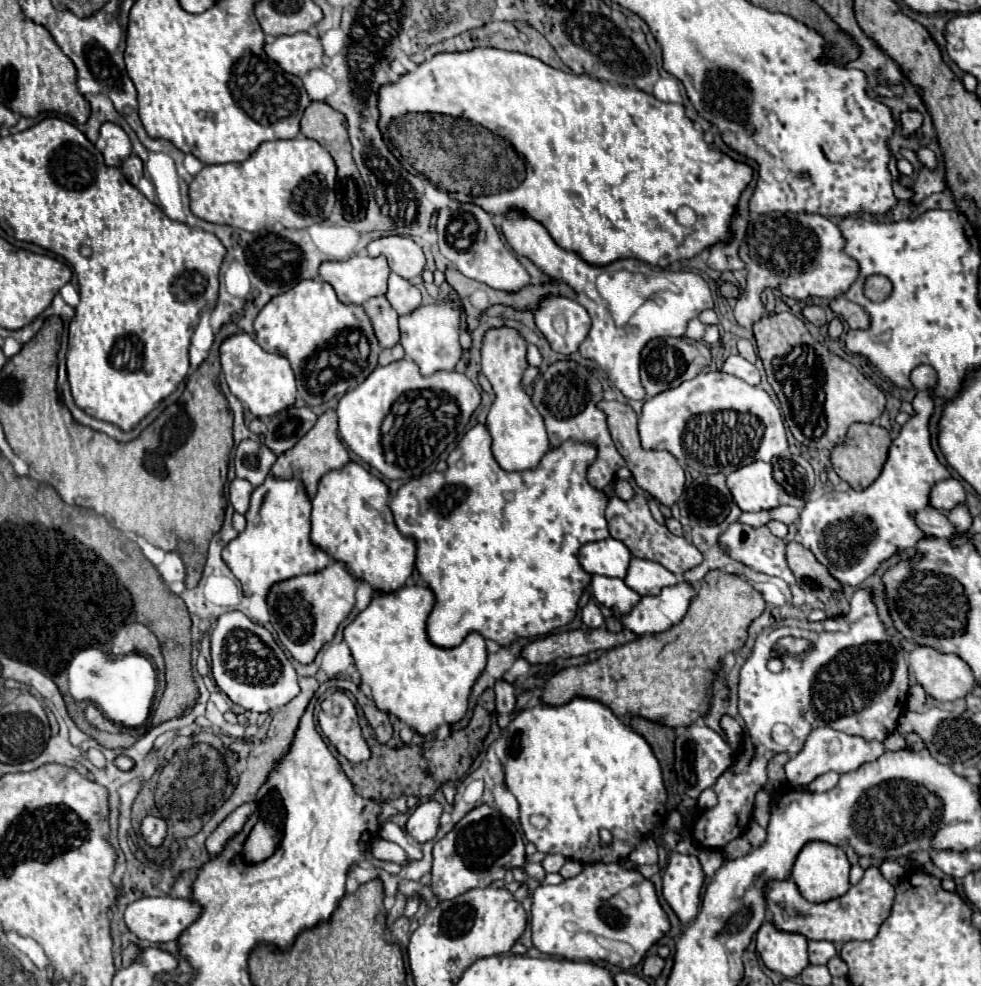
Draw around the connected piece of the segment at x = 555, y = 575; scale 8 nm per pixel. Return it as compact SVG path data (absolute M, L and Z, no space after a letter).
M475 424L461 438L457 448L449 454L445 472L423 474L419 478L409 480L407 484L403 484L399 488L395 498L391 498L389 506L391 506L391 512L395 516L395 524L397 524L399 532L403 536L413 536L413 540L417 540L417 570L419 570L421 578L427 582L427 586L435 592L435 606L433 606L433 610L429 614L429 620L427 620L427 634L429 634L429 640L435 646L453 648L453 646L461 644L463 638L469 632L479 632L483 638L491 638L491 640L495 640L497 644L503 646L503 644L509 644L513 640L517 640L517 638L549 634L553 628L565 626L575 618L579 598L581 598L583 590L591 584L591 576L581 568L581 564L577 560L577 552L587 542L609 538L607 520L605 520L605 508L607 508L609 498L605 496L603 490L593 488L589 484L589 480L587 480L587 470L591 468L595 458L597 458L597 446L593 442L577 442L577 440L569 438L561 446L551 448L535 468L521 470L521 472L507 472L497 464L497 460L495 460L495 456L491 452L491 436L489 436L487 426L485 424Z

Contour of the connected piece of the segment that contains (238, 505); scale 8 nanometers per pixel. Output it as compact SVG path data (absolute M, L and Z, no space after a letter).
M235 478L235 480L231 482L229 498L231 498L233 508L235 508L239 514L245 514L245 512L247 512L251 492L253 492L253 486L251 486L247 480L239 480L239 478Z

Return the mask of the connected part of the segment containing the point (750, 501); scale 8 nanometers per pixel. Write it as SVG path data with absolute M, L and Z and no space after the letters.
M751 462L731 472L727 476L727 486L743 512L759 512L779 504L803 508L807 502L807 494L787 494L773 478L773 464L767 462Z

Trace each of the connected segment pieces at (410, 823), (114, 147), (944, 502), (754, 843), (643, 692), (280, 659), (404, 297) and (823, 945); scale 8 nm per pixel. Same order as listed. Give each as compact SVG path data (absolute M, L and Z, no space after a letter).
M427 800L419 804L407 820L407 834L415 838L419 844L433 840L439 830L441 814L443 814L443 806L437 800Z
M105 122L101 126L101 136L105 138L107 146L103 150L105 164L109 166L121 166L121 162L131 154L131 142L121 126L113 122Z
M955 478L937 482L931 490L931 506L935 510L953 510L961 502L965 502L965 490Z
M755 822L749 824L747 838L749 838L749 842L751 842L751 848L759 848L759 846L765 842L765 836L767 836L767 832L765 832L761 826L757 826Z
M709 570L699 586L697 598L691 602L685 618L679 624L675 624L673 628L665 632L645 634L633 642L611 648L603 652L599 660L595 662L587 662L587 664L557 672L545 684L543 702L551 706L559 706L559 704L569 702L573 696L583 696L583 698L593 698L605 704L619 718L623 718L623 714L633 714L633 716L643 716L653 722L667 724L671 728L679 728L679 726L687 728L709 712L713 678L717 676L717 670L721 668L725 654L729 652L735 654L743 648L747 640L749 624L755 618L759 618L763 610L765 610L765 600L761 592L753 590L745 578L737 574L729 574L725 570Z
M239 610L225 612L217 618L215 628L211 630L211 666L219 690L245 710L275 710L291 702L301 690L299 676L285 650L275 642L265 626L249 620Z
M391 272L389 274L389 290L387 290L387 300L399 314L407 314L413 308L421 304L421 292L417 286L413 286L409 280L403 276Z
M809 942L809 962L827 964L837 954L833 942Z

